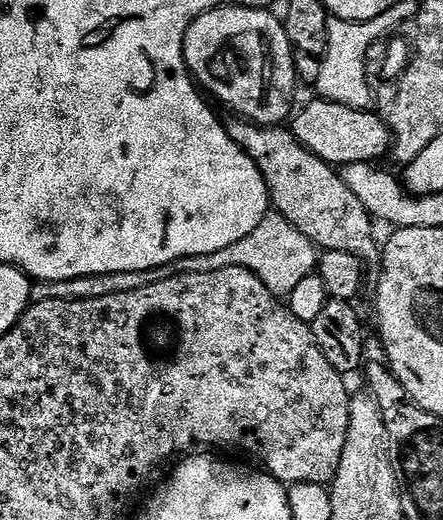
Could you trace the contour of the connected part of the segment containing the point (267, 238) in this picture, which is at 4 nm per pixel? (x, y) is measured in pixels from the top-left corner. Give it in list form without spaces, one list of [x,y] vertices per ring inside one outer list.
[[[270,211],[254,227],[246,239],[238,239],[230,247],[222,251],[214,251],[201,257],[183,257],[172,260],[165,265],[159,265],[146,271],[130,271],[129,273],[107,273],[106,275],[86,275],[78,279],[62,279],[61,281],[36,281],[32,286],[32,301],[46,303],[47,301],[85,301],[86,299],[102,299],[106,295],[122,295],[126,291],[138,291],[150,283],[162,283],[162,279],[174,279],[187,273],[205,273],[206,271],[222,271],[226,267],[242,267],[249,269],[258,279],[262,279],[265,287],[274,296],[286,299],[302,283],[302,279],[313,276],[318,269],[318,249],[312,244],[294,223],[287,221],[278,212]]]

